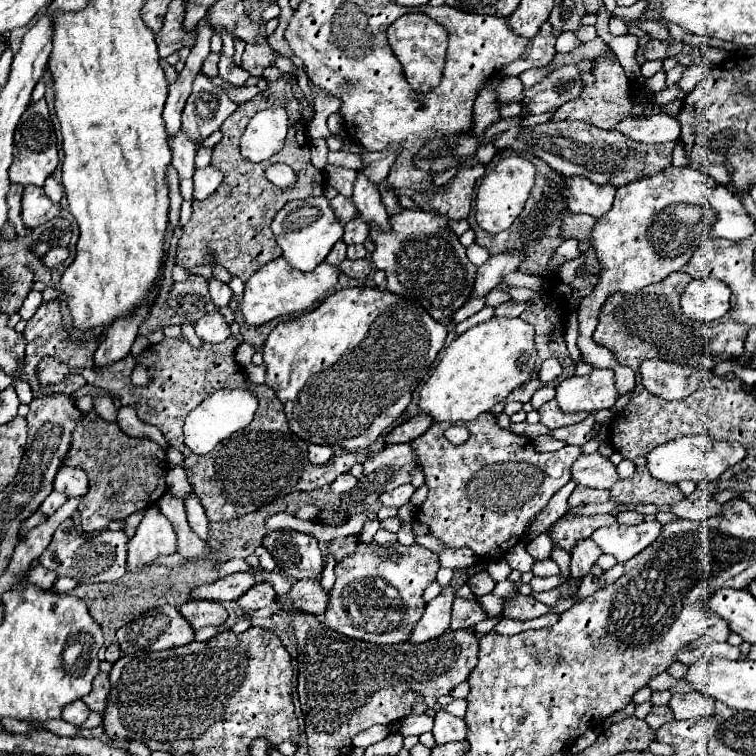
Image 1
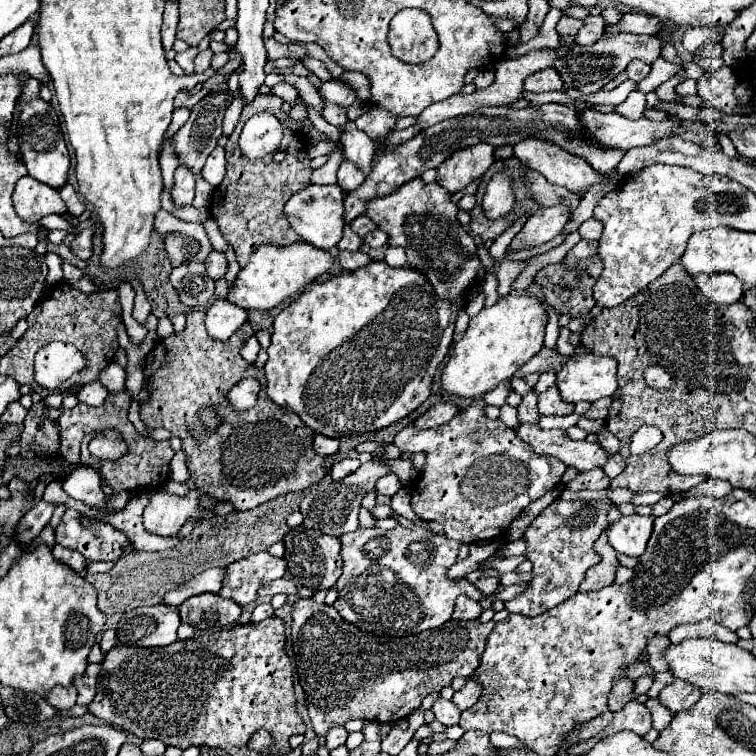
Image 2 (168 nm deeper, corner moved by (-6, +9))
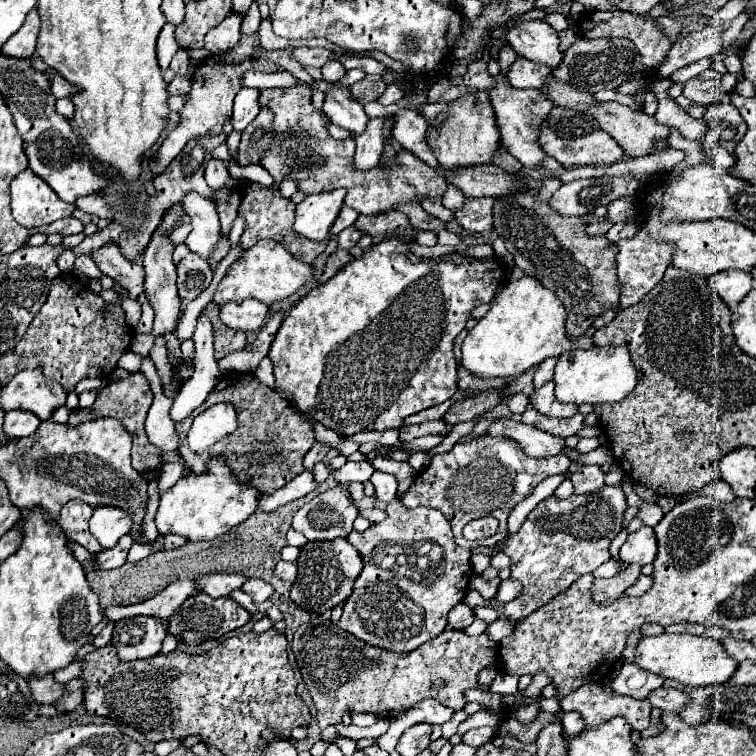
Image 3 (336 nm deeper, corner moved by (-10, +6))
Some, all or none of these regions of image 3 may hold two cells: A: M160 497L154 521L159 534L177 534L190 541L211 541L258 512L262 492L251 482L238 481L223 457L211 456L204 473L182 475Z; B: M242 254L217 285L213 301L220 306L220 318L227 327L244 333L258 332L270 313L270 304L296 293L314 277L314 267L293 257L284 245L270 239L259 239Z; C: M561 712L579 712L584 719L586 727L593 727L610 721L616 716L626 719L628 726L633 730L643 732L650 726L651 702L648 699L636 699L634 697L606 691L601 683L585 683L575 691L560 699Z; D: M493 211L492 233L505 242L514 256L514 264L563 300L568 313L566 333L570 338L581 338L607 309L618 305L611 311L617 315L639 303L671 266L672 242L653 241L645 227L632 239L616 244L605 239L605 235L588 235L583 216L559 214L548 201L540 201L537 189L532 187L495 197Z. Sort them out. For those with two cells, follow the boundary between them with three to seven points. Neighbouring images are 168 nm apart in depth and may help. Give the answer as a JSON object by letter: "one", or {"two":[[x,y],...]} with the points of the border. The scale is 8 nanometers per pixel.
{"A":"one","B":{"two":[[269,304],[257,298],[249,297],[240,302],[228,301],[219,305]]},"C":"one","D":{"two":[[616,244],[618,249],[615,256],[616,274],[621,287],[618,304]]}}

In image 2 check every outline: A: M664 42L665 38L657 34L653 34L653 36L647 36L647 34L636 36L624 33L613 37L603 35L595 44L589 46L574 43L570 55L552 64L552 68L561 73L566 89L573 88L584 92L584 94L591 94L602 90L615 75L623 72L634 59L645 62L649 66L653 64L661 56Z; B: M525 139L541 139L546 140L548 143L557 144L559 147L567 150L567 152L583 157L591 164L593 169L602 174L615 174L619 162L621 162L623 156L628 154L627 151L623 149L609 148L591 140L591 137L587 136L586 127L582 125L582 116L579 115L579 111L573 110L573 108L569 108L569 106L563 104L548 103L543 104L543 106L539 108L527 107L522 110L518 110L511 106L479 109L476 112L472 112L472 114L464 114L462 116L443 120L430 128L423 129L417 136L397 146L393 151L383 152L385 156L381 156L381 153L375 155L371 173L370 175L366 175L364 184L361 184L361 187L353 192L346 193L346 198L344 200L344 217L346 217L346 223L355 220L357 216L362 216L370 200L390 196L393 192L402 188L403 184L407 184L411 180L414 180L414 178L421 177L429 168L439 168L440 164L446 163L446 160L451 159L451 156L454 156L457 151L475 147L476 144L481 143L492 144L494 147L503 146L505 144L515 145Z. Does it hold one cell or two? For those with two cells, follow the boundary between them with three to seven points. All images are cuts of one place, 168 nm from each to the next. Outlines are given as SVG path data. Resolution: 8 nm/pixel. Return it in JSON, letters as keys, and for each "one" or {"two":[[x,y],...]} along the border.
{"A":"one","B":"one"}

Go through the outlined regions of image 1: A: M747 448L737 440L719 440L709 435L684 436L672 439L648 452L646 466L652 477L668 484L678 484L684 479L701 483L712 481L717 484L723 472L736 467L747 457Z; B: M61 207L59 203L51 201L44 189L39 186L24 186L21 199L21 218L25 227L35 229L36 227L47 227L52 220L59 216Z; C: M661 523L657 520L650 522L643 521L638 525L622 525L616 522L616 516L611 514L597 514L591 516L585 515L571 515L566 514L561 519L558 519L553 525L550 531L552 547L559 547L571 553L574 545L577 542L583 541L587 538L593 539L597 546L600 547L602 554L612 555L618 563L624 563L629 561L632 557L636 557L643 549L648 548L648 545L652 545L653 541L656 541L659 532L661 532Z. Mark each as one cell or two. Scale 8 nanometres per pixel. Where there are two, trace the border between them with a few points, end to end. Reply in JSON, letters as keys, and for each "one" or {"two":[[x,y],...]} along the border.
{"A":"one","B":"one","C":{"two":[[616,522],[600,526],[590,538]]}}

